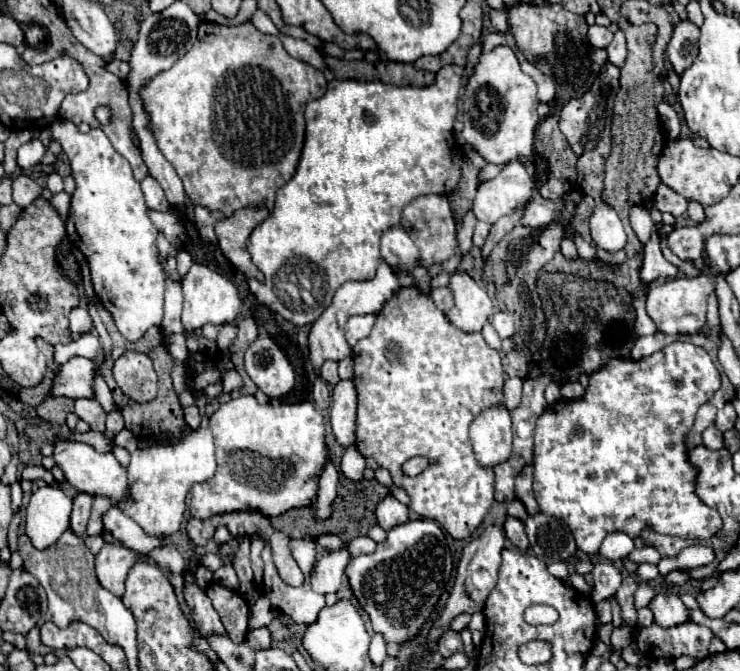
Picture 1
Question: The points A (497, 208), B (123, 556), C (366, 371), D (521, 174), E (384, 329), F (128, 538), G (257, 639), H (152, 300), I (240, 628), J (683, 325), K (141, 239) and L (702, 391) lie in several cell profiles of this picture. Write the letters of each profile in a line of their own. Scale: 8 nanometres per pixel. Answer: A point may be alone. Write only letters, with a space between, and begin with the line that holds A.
A D
B
C E
F
G
H K
I
J
L

